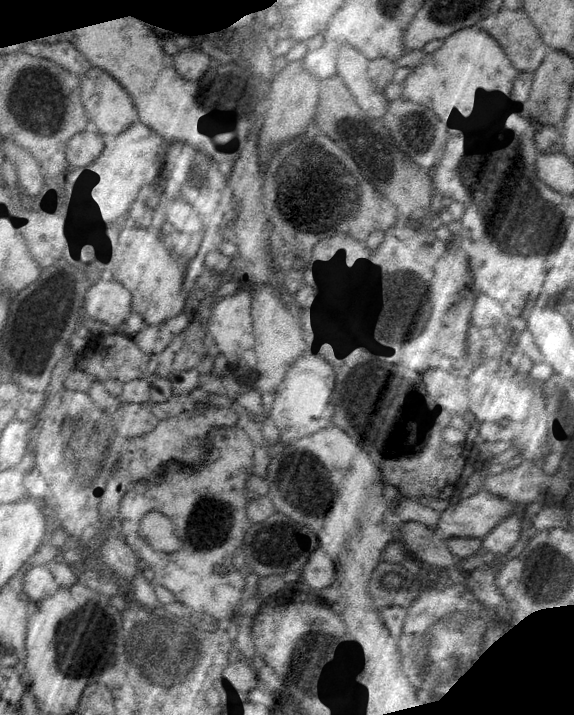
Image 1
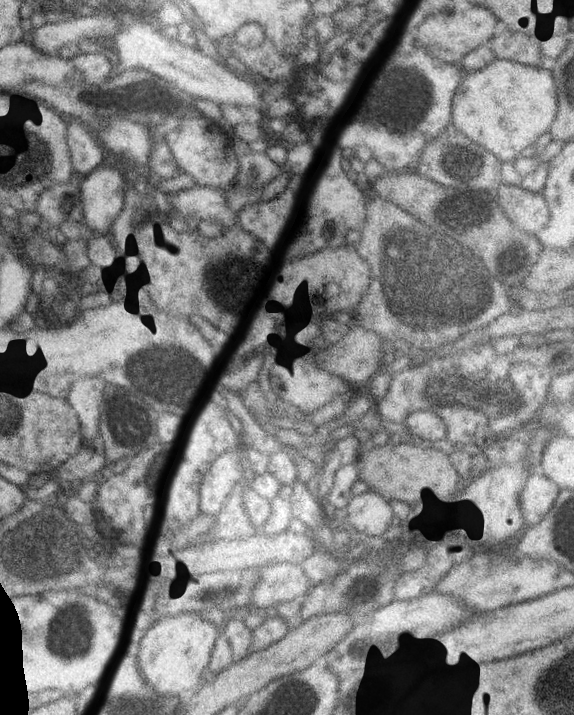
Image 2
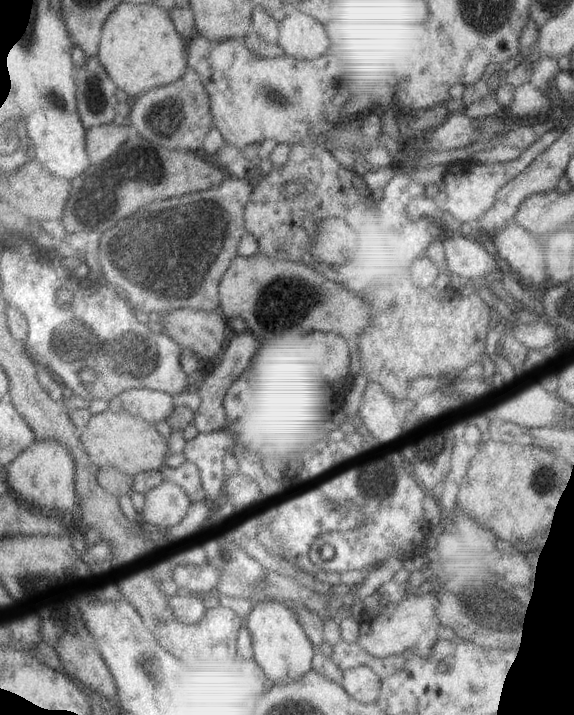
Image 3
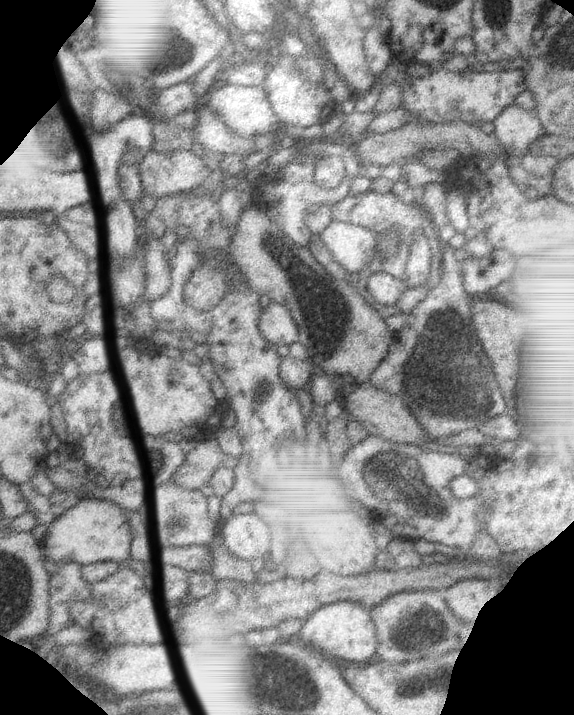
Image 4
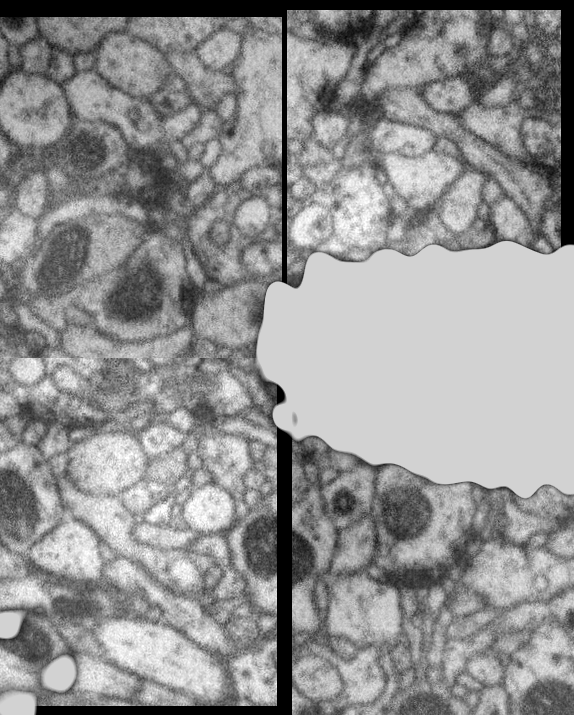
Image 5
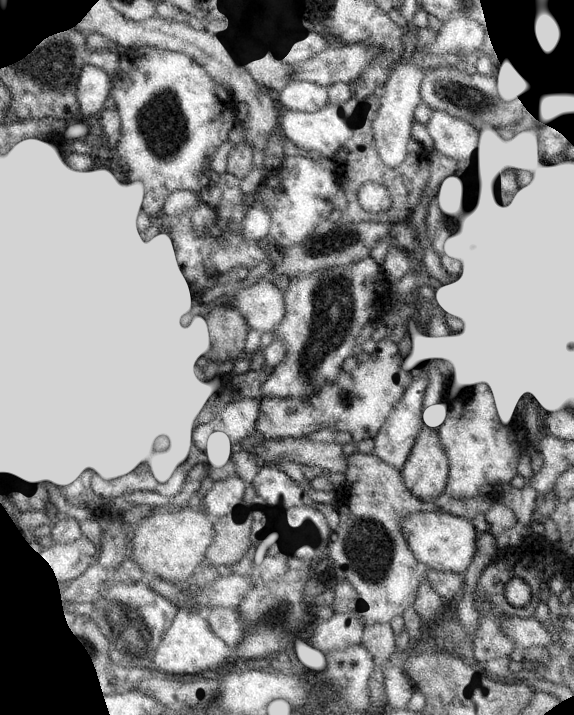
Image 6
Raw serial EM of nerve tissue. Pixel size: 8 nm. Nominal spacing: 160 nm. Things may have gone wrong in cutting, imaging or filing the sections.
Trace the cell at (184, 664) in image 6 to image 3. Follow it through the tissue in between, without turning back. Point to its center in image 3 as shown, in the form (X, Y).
(45, 476)

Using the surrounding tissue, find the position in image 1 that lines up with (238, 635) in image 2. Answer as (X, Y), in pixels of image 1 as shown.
(22, 461)

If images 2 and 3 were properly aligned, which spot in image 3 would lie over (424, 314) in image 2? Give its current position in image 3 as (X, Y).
(161, 286)

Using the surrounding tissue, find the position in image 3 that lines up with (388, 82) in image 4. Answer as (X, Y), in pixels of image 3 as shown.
(438, 112)

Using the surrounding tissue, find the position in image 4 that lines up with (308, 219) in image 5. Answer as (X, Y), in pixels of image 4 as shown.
(328, 217)

